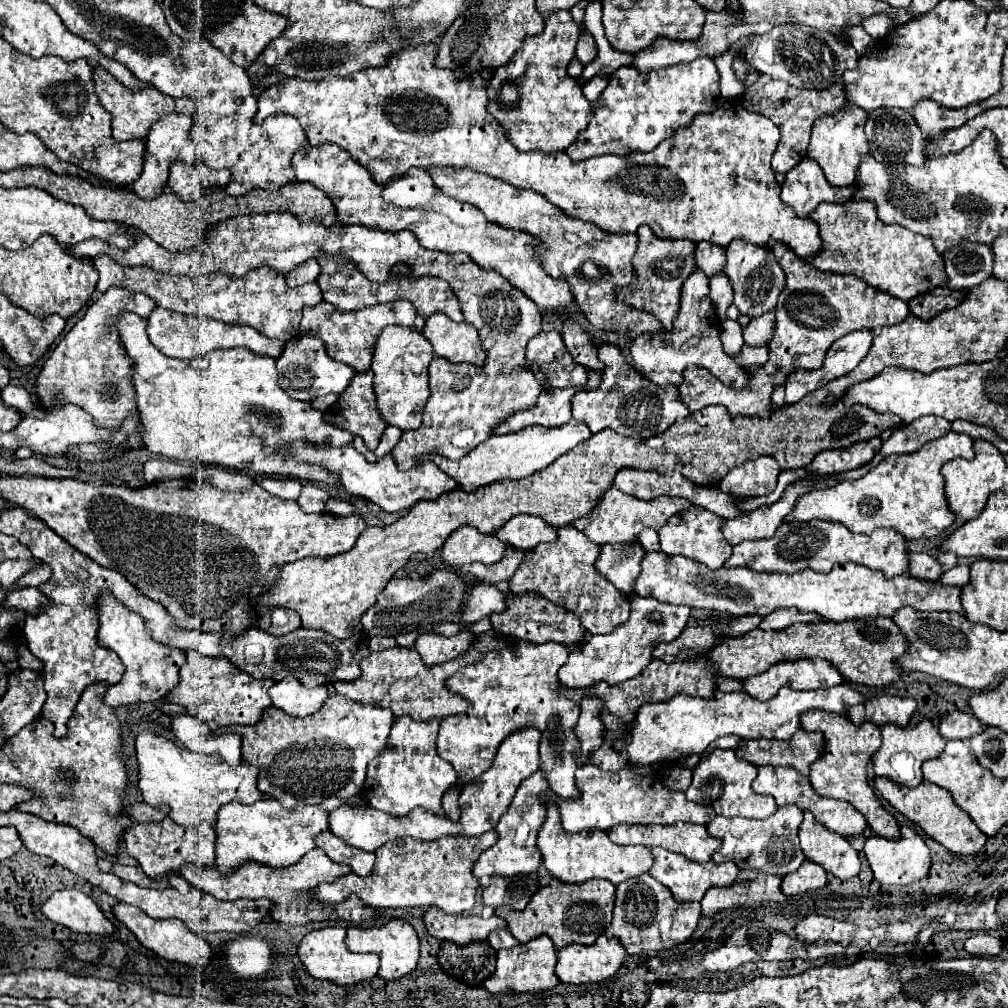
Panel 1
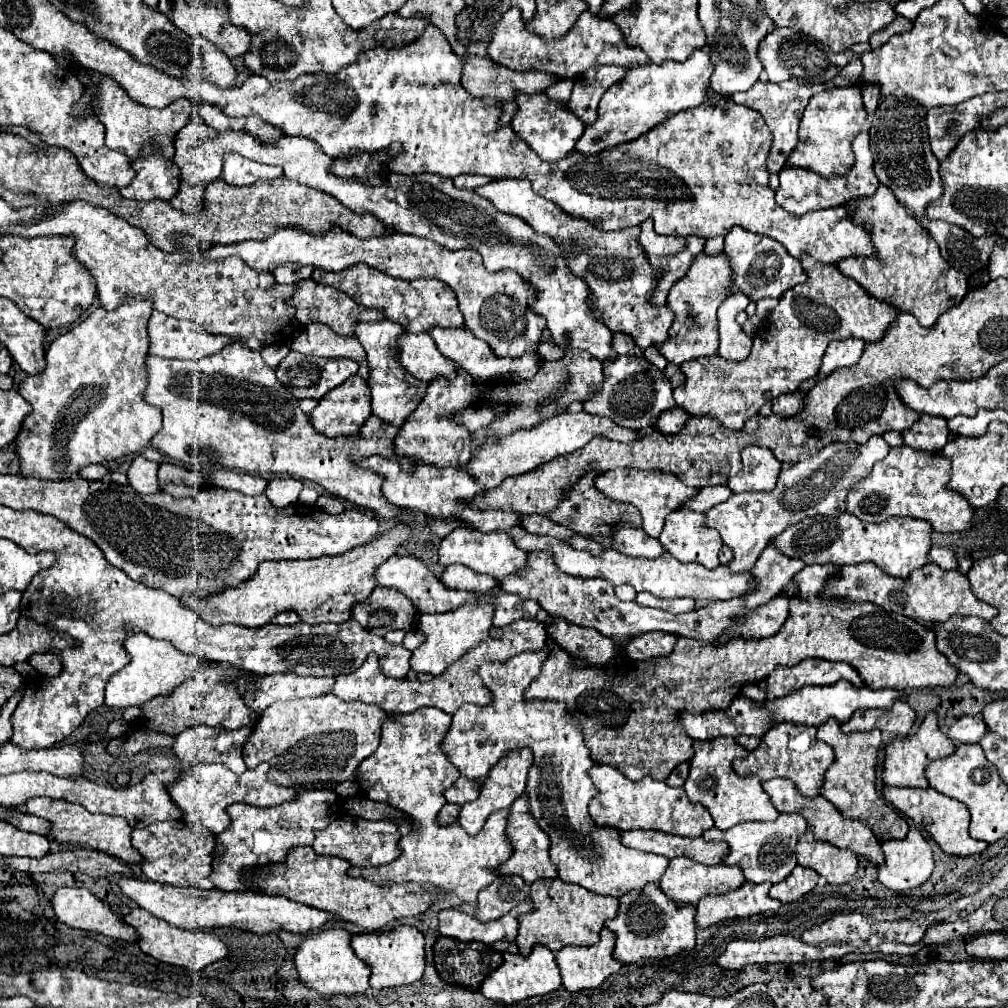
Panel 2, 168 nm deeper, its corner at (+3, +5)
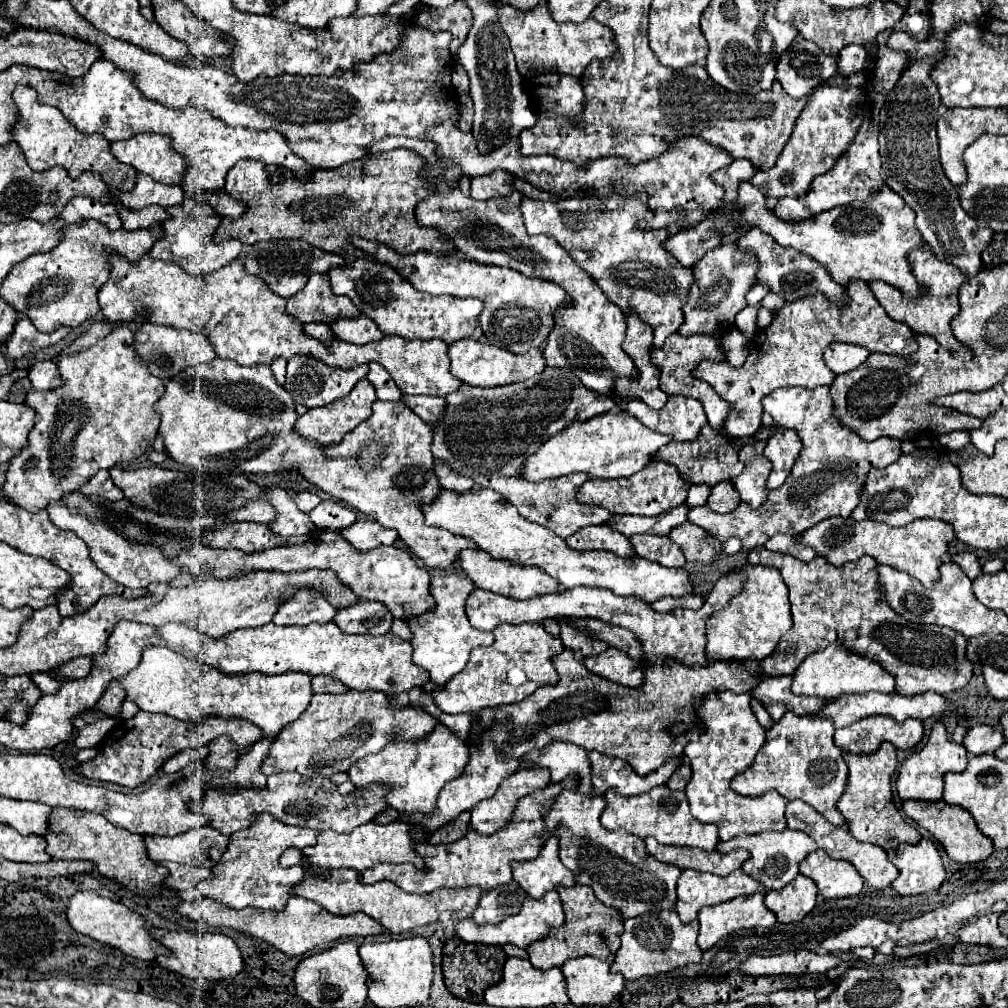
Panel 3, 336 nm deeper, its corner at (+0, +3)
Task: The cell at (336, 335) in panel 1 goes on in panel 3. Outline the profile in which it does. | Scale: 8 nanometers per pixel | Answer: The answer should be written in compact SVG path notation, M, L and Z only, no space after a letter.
M312 275L306 287L286 301L286 311L300 323L336 321L338 317L358 317L360 311L344 295L334 295L326 275Z

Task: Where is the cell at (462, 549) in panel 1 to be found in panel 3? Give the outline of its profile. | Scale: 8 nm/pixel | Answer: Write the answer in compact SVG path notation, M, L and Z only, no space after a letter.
M480 549L460 551L458 563L460 563L462 571L476 583L476 587L500 593L504 597L530 599L530 597L536 597L536 595L546 595L546 593L560 591L556 579L552 579L550 575L544 575L544 571L540 571L538 567L512 567L512 563L504 563L504 559L492 559L492 555L488 555L486 551L480 551Z

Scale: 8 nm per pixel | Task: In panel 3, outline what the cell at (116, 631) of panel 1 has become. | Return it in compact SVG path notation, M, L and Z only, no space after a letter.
M146 647L142 651L140 665L120 679L126 699L136 703L142 711L166 713L182 721L202 721L206 715L220 715L248 719L262 729L264 739L274 739L278 731L300 717L312 699L312 677L290 671L284 675L228 675L220 669L182 657L180 653L166 647Z

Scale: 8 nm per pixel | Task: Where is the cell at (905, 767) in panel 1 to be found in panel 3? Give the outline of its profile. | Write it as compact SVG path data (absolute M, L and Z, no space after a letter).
M934 723L926 745L902 761L902 767L896 779L896 789L900 799L922 799L922 801L942 799L942 787L944 787L942 775L946 771L964 771L966 763L968 763L968 751L964 749L964 745L954 743L948 737L944 723Z

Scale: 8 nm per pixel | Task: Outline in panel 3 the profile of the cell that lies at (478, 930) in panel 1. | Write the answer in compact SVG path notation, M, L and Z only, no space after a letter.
M548 891L548 895L544 895L544 899L528 899L524 901L524 907L520 913L504 919L504 923L498 925L476 925L472 923L472 919L462 919L454 925L454 933L456 937L464 939L464 943L496 943L496 945L506 945L512 943L520 949L526 949L532 941L542 939L548 929L552 927L560 927L560 923L564 921L564 913L562 913L562 905L560 905L560 897L556 891Z

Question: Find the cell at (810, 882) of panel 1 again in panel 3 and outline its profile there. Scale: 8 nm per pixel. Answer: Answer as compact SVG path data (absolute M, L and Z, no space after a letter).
M798 875L784 891L768 891L764 899L766 907L776 913L780 923L796 923L808 915L816 905L816 883Z

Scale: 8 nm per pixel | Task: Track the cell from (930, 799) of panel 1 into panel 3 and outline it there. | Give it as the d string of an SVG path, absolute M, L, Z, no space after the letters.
M910 799L910 801L902 801L902 811L920 827L924 827L946 849L948 857L956 863L978 863L988 859L988 855L994 851L992 841L978 831L972 815L958 805L948 805L946 801L924 803L924 801Z

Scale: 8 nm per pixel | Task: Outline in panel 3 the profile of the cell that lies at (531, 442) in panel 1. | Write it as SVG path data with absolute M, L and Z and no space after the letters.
M626 411L604 413L584 423L572 423L572 427L566 427L566 431L560 431L560 435L544 441L544 445L540 445L540 449L524 461L518 477L524 481L542 481L578 471L602 479L628 477L646 467L648 457L668 441L672 441L670 435L660 435L644 427L634 415Z

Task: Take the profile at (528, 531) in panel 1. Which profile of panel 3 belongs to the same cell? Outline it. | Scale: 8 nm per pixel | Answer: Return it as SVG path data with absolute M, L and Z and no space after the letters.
M596 525L596 527L584 527L580 531L576 531L574 535L570 535L566 539L568 547L572 549L604 549L604 551L612 551L620 557L634 557L632 545L628 541L628 537L620 535L620 531L612 529L610 525Z

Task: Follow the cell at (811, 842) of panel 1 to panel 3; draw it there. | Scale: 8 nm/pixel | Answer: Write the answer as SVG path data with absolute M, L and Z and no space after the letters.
M820 849L812 851L812 855L808 855L804 863L800 863L800 873L814 879L818 891L826 899L858 895L864 883L864 879L856 875L856 867L844 861L836 861Z

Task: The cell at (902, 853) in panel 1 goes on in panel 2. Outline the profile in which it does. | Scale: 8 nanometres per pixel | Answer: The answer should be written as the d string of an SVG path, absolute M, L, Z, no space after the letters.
M911 829L905 839L883 843L885 865L879 869L879 881L893 891L907 891L923 885L933 873L931 845L919 829Z

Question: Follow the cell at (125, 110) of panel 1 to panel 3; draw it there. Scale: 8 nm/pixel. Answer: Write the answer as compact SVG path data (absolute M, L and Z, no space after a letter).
M138 133L126 141L110 143L114 157L156 181L178 185L186 167L186 159L178 155L166 135Z

